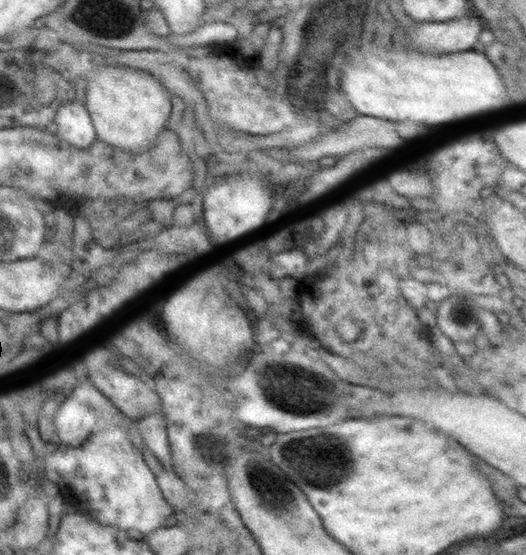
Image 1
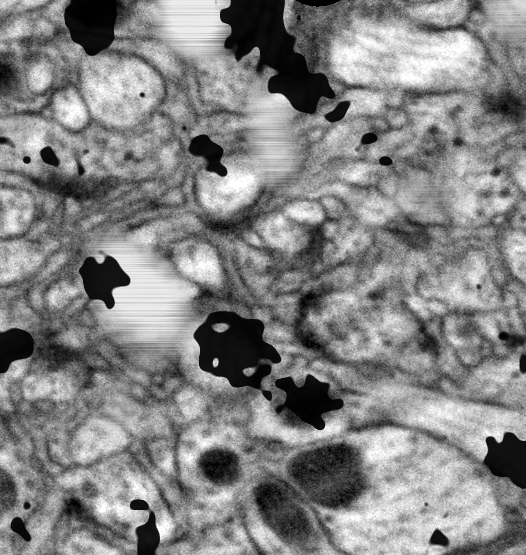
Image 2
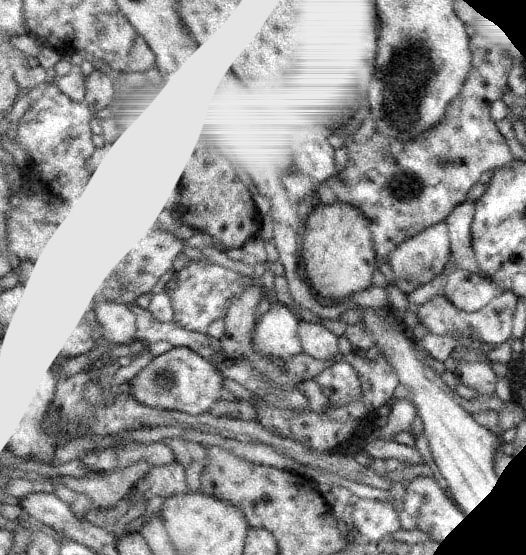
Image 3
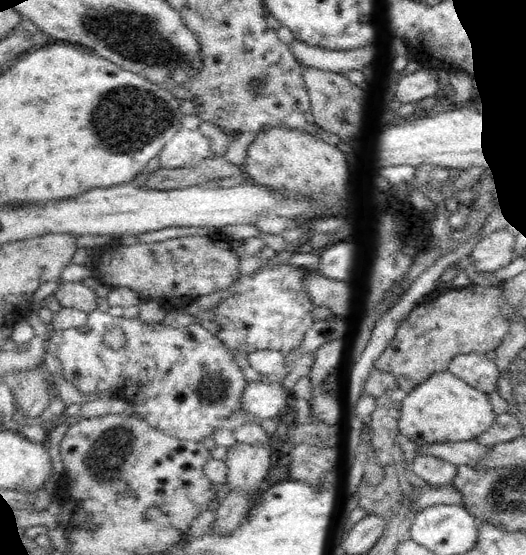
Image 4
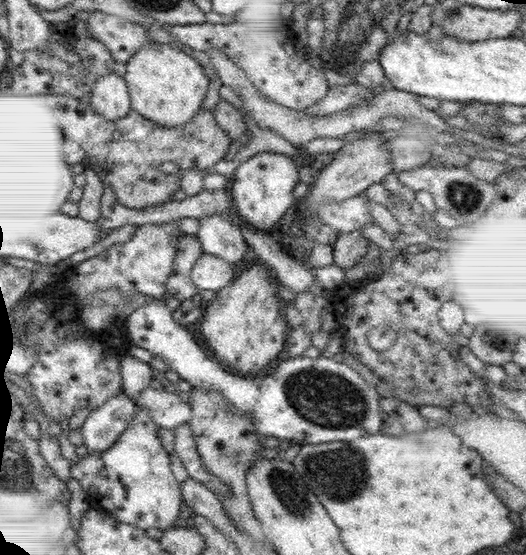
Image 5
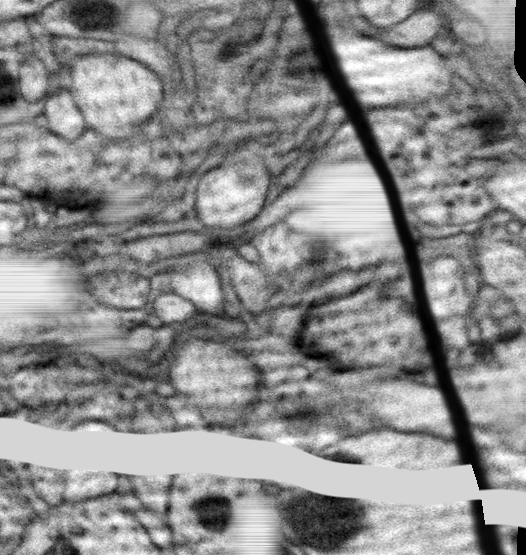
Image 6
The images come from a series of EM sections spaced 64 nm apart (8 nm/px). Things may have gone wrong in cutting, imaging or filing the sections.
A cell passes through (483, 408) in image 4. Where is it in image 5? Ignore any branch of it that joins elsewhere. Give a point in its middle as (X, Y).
(167, 85)

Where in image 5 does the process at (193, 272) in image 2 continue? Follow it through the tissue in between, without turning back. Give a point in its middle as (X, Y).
(218, 235)

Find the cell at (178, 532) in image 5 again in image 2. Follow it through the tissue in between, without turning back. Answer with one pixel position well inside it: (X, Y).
(216, 455)

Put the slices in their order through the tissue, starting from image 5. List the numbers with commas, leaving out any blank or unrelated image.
5, 1, 2, 6, 3, 4

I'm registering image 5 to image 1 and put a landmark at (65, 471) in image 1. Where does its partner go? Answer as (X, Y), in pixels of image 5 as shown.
(90, 471)

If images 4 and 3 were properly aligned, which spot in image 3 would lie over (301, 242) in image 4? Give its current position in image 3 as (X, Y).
(278, 281)

